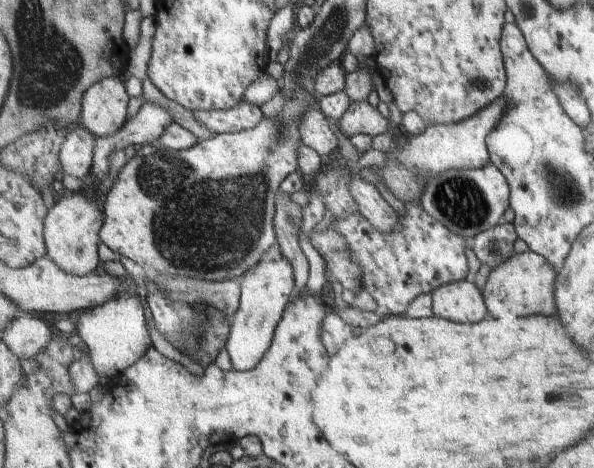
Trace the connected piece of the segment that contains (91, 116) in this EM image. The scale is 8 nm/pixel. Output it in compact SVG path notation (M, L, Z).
M118 76L95 83L83 97L80 123L98 137L110 137L128 122L130 95Z

